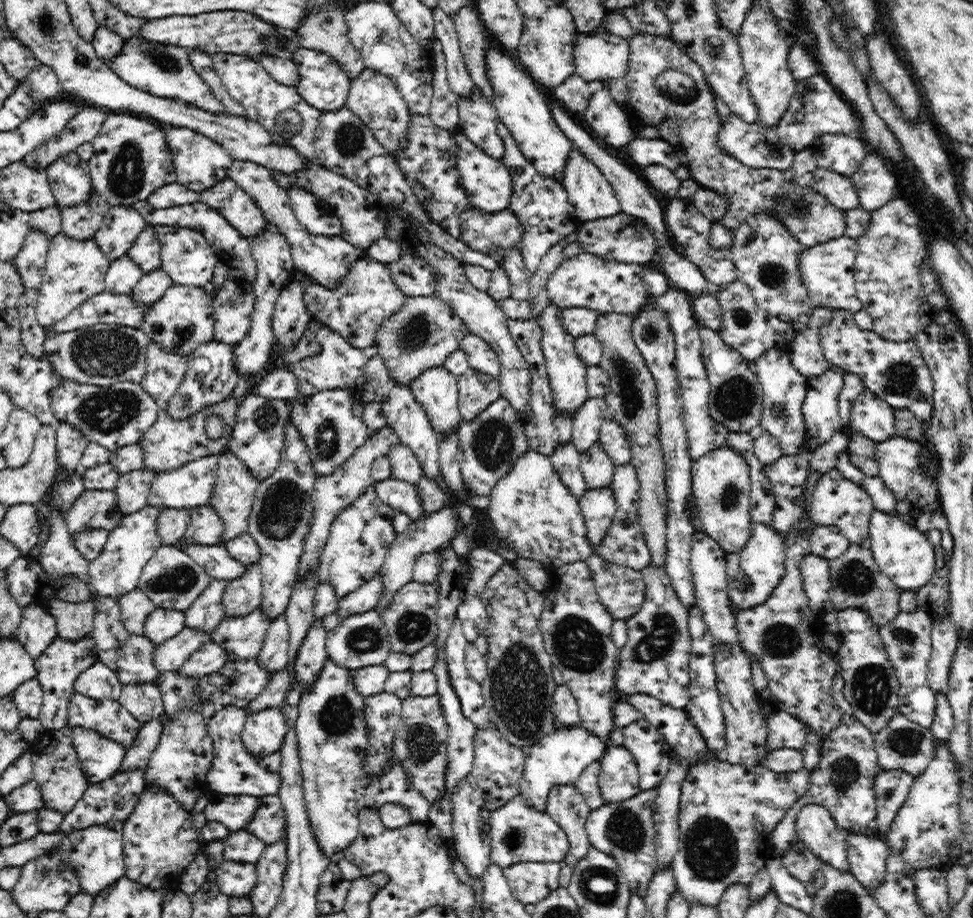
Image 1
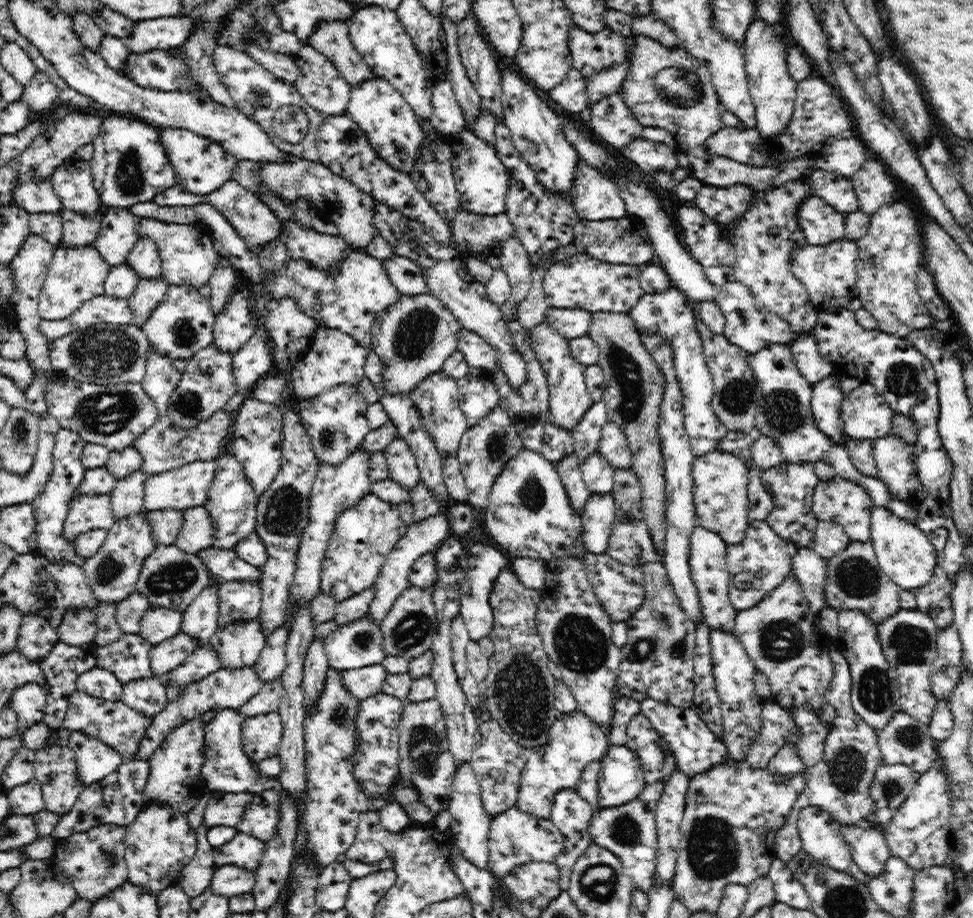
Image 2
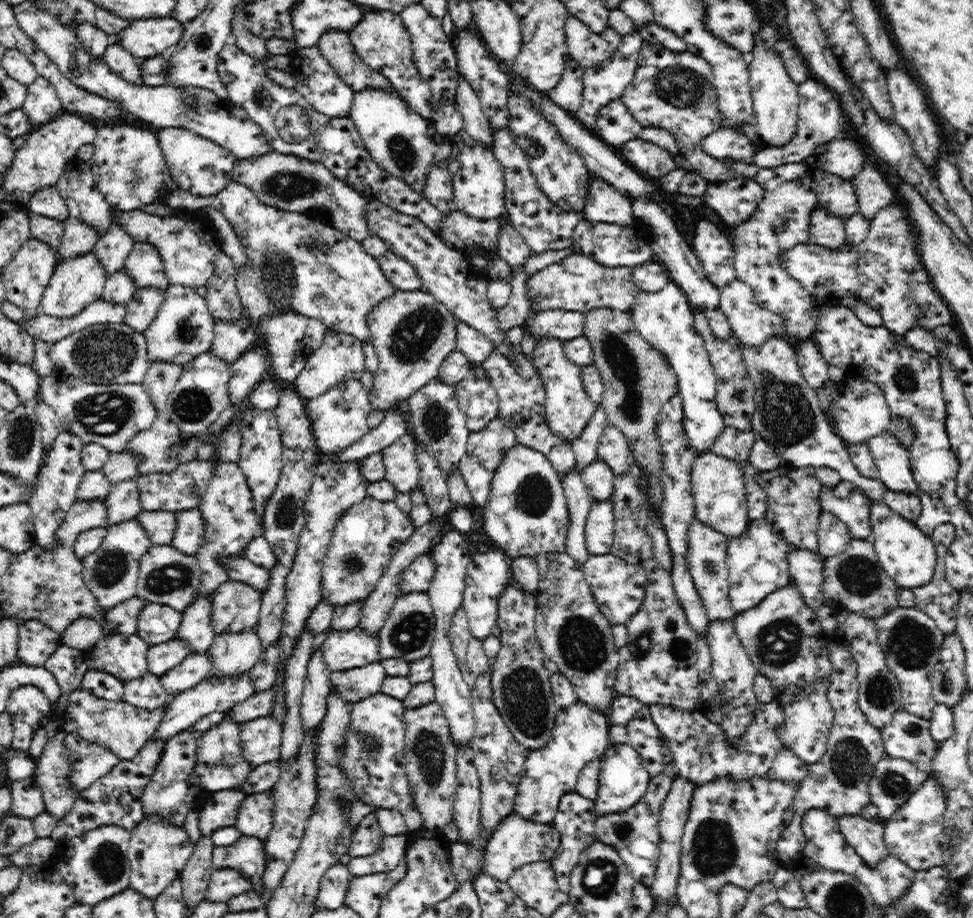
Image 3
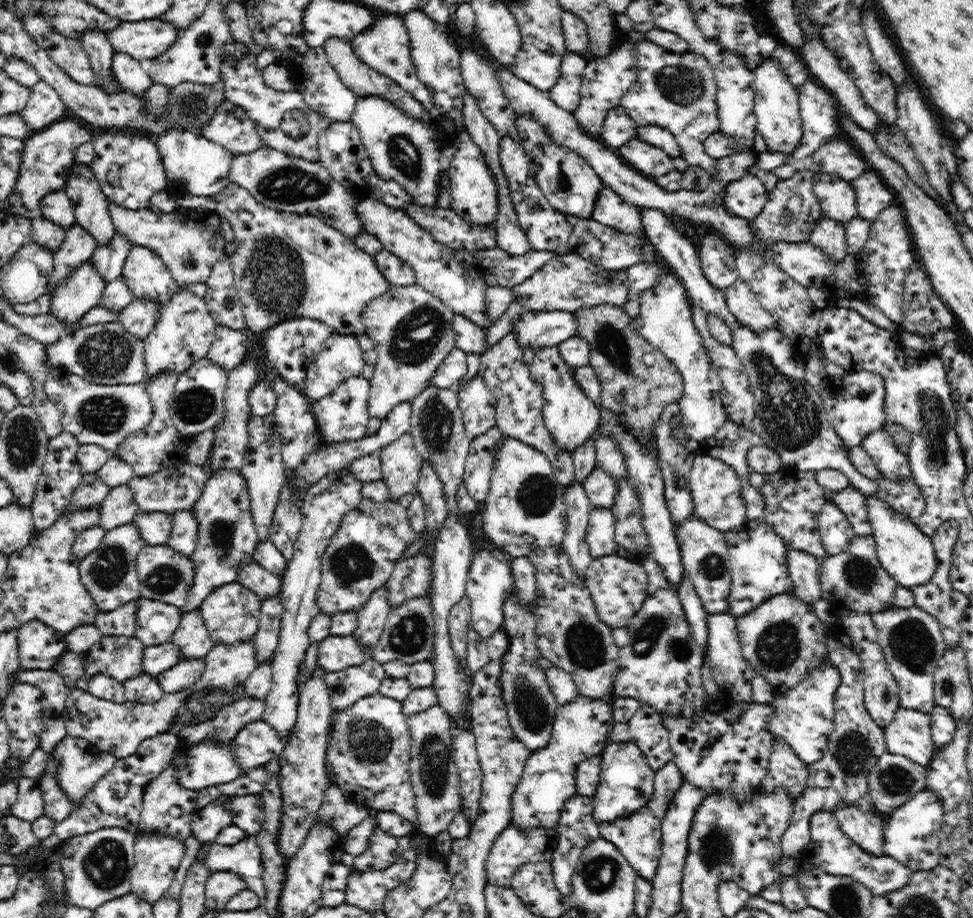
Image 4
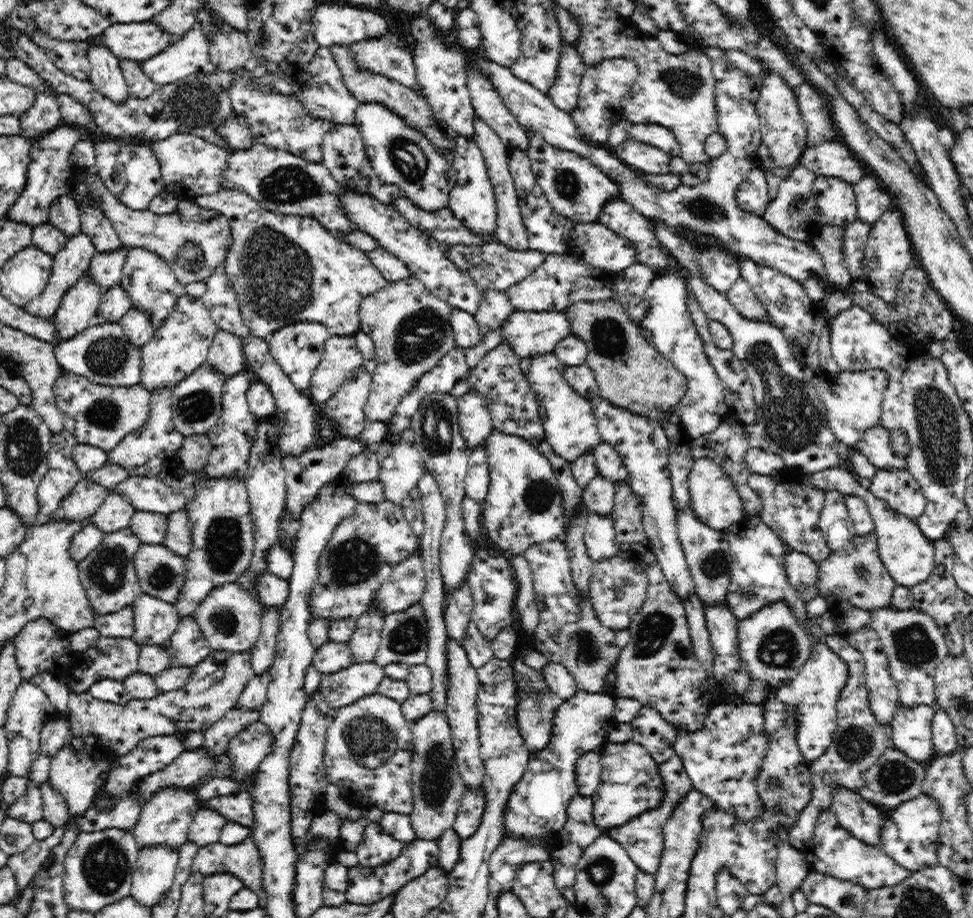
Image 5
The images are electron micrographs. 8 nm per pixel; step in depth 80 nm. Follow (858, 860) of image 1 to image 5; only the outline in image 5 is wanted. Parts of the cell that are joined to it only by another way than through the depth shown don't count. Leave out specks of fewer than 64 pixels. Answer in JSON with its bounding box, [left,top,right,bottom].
[830,787,886,848]

